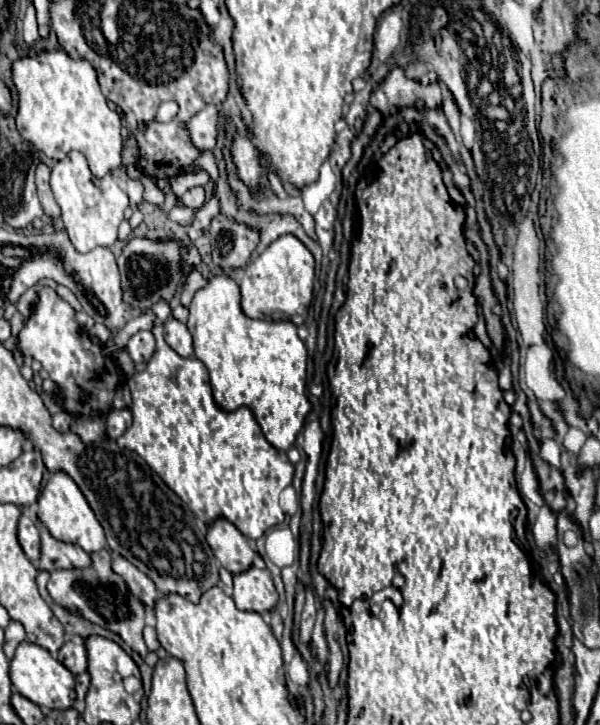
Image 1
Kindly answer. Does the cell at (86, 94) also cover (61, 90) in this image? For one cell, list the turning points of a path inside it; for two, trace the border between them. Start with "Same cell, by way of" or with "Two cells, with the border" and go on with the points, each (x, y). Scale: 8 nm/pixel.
Same cell, by way of (69, 80)

